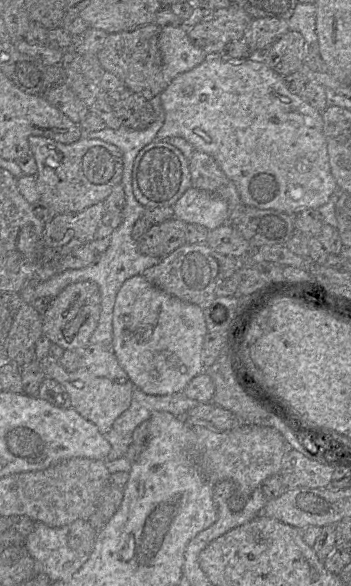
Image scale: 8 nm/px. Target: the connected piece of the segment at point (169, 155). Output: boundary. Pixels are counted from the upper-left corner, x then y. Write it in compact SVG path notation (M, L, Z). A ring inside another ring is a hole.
M154 140L137 155L132 171L134 196L145 208L173 206L191 187L189 161L167 141Z

